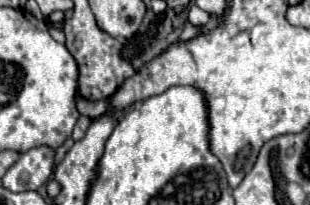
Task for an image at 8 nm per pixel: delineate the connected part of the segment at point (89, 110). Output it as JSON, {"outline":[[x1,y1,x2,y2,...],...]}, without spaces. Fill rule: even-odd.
{"outline":[[78,96,76,106,78,106,78,112,80,112,80,114,90,116,90,118,100,116,104,110,108,110,108,102,106,102,106,100,104,100,104,102,102,102,102,100,100,100,100,102,88,102,88,100,84,100,82,96]]}

